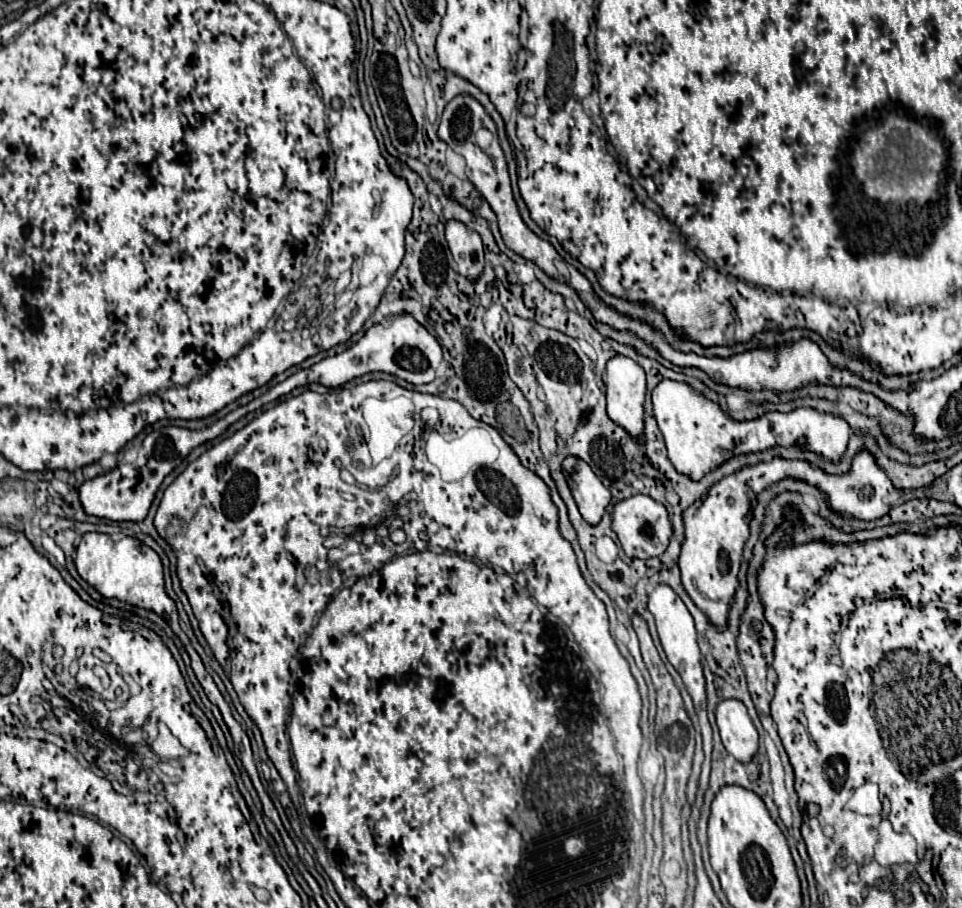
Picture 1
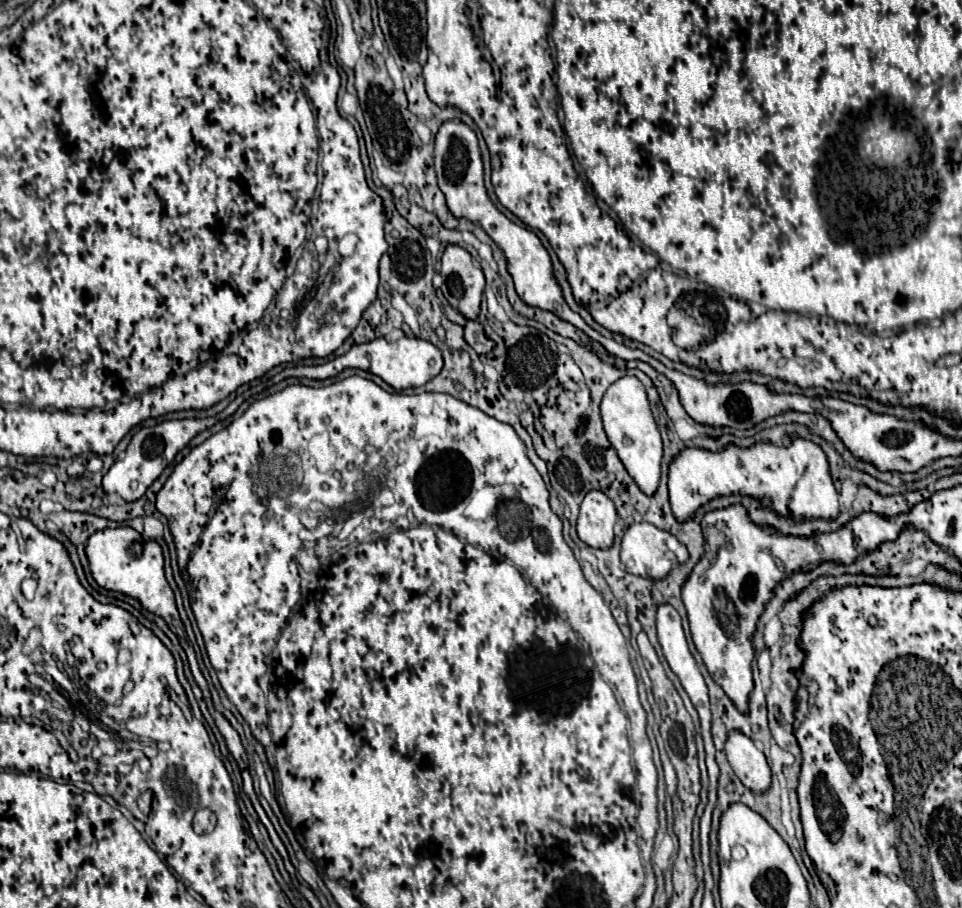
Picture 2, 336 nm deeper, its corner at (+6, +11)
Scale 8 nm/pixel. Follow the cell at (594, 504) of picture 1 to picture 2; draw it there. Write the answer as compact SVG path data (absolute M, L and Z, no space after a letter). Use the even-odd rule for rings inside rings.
M590 490L580 504L578 538L592 548L610 548L616 522L612 500L600 490Z

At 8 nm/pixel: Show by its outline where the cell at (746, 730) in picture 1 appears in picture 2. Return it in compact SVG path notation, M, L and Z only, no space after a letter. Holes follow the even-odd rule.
M732 730L726 740L726 758L734 774L742 780L752 792L764 792L770 786L770 768L764 754L754 746L752 738L740 730Z

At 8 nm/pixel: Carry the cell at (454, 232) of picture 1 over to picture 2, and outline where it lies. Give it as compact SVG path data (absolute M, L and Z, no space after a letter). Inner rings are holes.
M448 244L442 254L440 276L444 280L440 290L448 302L466 318L476 318L484 290L484 274L480 266L474 266L470 252L458 244Z

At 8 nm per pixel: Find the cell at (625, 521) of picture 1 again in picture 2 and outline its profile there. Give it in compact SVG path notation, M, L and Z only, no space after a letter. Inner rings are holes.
M634 520L626 528L626 534L622 538L622 564L626 566L626 570L630 574L654 580L654 578L666 576L674 566L678 566L686 560L688 560L688 550L670 532L664 532L664 530L656 528L650 522L644 522L644 520Z

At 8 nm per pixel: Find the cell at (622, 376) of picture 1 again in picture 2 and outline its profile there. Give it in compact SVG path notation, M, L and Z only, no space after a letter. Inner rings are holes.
M622 376L604 392L602 404L602 422L608 434L610 444L618 452L624 468L634 478L644 494L654 494L660 482L660 460L662 460L662 440L660 430L652 418L652 410L644 392L642 382L636 376Z

